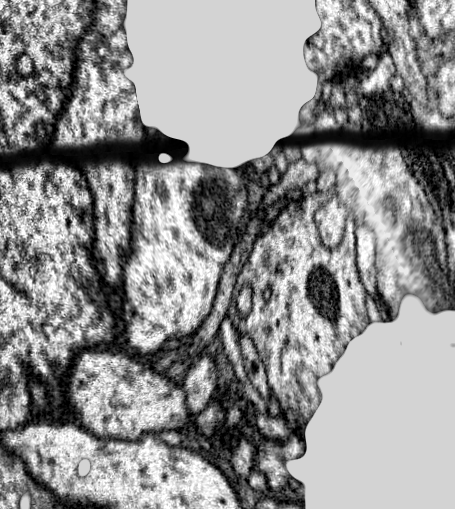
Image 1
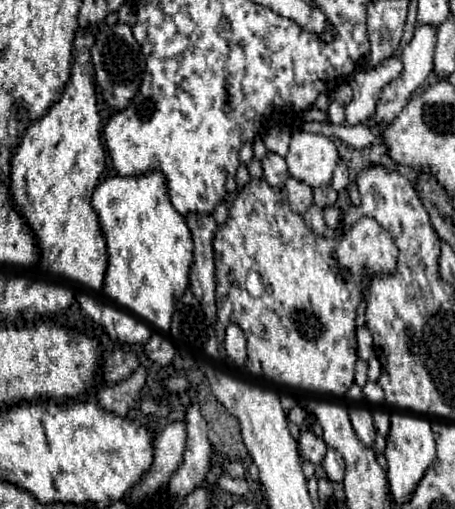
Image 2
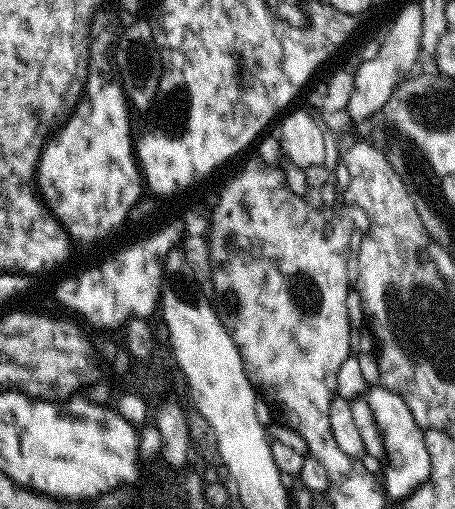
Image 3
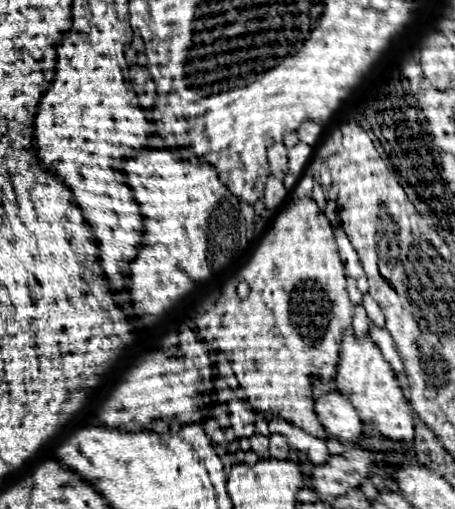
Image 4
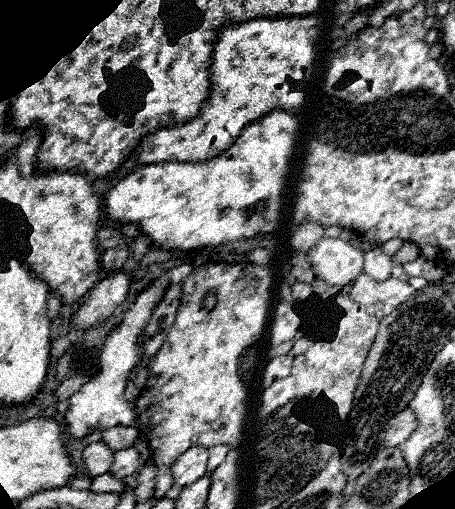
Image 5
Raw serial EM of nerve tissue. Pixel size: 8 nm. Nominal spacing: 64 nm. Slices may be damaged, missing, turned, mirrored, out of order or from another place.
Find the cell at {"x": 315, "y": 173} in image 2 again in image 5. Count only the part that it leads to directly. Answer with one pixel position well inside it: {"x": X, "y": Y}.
{"x": 335, "y": 261}

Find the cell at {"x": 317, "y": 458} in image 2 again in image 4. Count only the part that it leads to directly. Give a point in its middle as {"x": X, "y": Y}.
{"x": 260, "y": 444}

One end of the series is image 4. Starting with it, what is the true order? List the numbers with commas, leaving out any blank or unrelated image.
4, 1, 5, 3, 2

